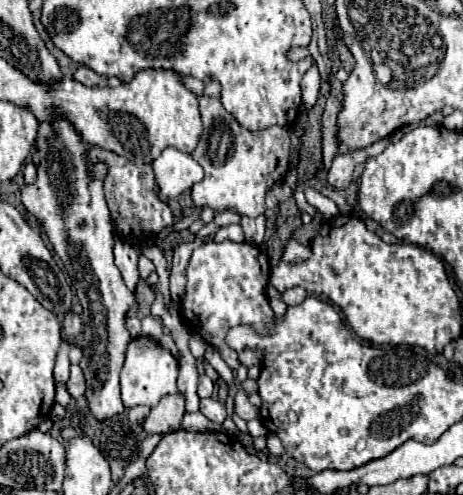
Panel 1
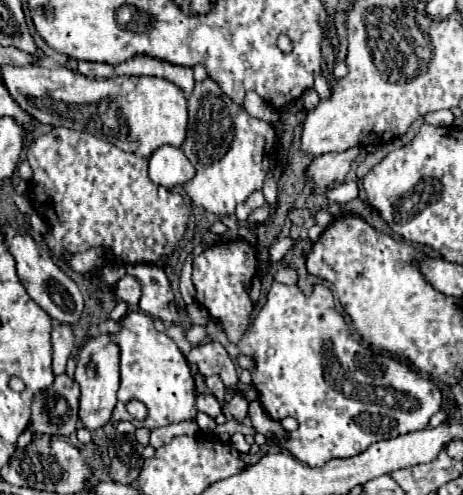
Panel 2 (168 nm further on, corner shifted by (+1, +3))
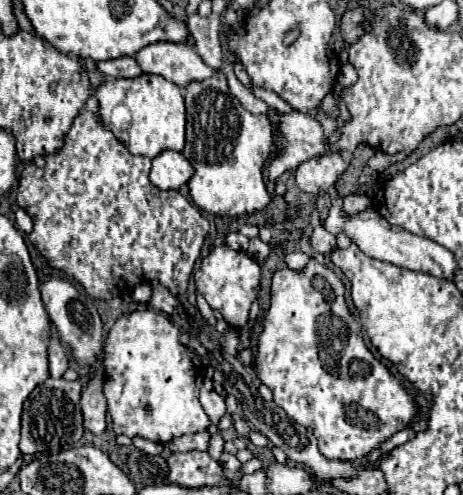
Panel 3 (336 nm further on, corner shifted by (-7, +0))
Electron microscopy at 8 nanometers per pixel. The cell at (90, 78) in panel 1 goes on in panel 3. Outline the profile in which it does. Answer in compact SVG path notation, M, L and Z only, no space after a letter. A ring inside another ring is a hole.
M130 56L116 58L116 60L106 60L106 62L98 62L96 66L98 66L98 72L104 78L136 78L136 76L142 74L140 66Z

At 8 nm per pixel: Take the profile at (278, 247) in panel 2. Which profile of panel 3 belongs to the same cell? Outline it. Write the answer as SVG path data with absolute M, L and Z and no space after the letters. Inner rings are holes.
M320 226L310 236L310 246L320 254L328 254L336 246L336 236L327 232L323 226Z

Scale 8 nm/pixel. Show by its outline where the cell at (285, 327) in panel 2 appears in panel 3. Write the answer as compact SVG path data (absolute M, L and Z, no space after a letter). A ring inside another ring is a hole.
M310 260L302 274L296 274L290 268L282 268L274 274L270 310L264 318L264 330L260 334L260 346L254 358L254 374L274 392L274 402L284 408L292 420L314 430L318 450L328 460L362 460L396 432L406 430L420 414L416 398L366 348L360 334L360 324L348 310L344 284L332 270L324 268L316 260ZM316 276L328 282L334 292L334 302L326 302L324 296L312 286Z

